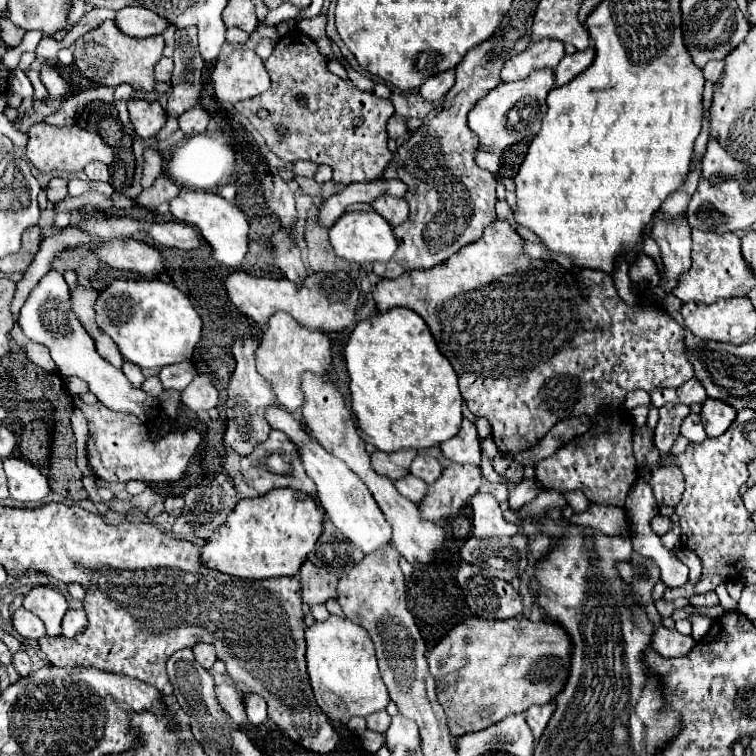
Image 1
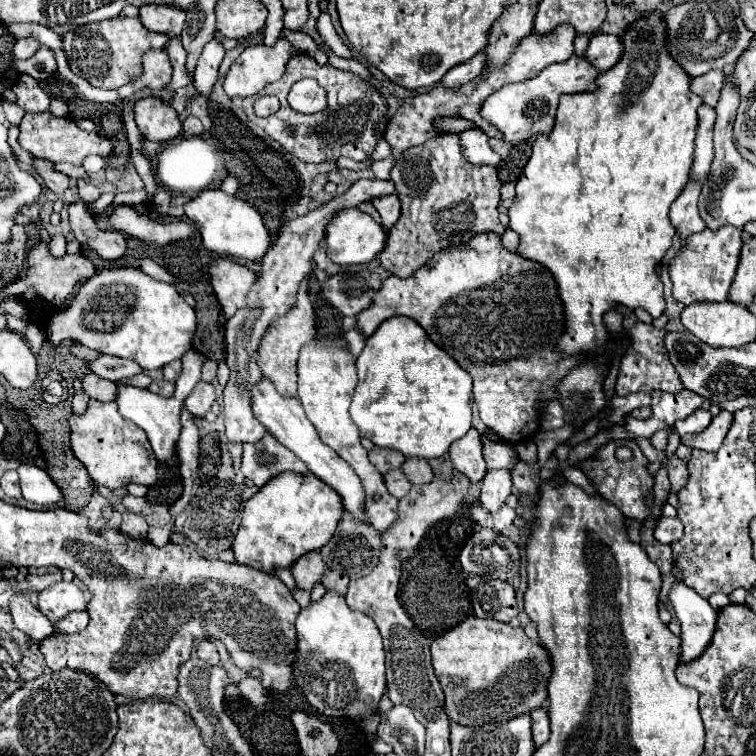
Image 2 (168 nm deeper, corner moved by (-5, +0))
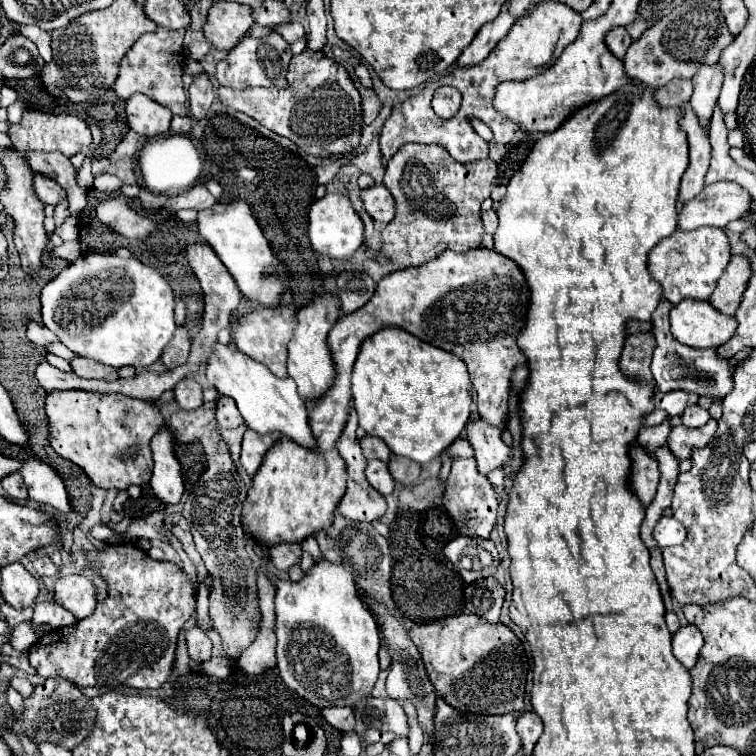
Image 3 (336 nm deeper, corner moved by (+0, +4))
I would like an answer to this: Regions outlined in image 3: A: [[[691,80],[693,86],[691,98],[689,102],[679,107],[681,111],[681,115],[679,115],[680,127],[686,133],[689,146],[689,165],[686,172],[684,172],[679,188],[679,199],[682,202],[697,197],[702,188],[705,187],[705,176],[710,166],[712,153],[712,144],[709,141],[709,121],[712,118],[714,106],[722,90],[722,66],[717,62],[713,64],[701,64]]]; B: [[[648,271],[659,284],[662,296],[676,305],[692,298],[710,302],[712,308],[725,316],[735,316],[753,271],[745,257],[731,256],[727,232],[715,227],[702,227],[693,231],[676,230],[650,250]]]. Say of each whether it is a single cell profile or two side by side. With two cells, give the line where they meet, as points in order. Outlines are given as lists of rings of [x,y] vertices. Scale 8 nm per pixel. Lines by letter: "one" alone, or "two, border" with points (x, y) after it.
A: two, border (689, 102), (690, 107), (698, 117), (698, 122), (708, 132)
B: two, border (731, 256), (718, 278), (707, 299)

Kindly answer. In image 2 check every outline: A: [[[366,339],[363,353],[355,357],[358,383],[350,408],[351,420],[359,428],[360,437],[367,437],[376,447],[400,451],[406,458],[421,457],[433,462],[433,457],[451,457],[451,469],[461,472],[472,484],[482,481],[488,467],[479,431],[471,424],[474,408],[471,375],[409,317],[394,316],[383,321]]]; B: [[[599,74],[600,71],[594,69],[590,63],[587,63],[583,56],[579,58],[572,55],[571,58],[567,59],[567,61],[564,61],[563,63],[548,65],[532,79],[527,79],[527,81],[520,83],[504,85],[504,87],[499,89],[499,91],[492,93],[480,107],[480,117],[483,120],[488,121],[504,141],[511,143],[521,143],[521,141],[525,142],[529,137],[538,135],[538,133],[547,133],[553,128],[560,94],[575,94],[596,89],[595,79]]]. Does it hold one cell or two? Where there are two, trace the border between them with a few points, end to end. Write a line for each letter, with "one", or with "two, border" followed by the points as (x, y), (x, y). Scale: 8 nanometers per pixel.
A: two, border (471, 425), (450, 446), (446, 456)
B: one

